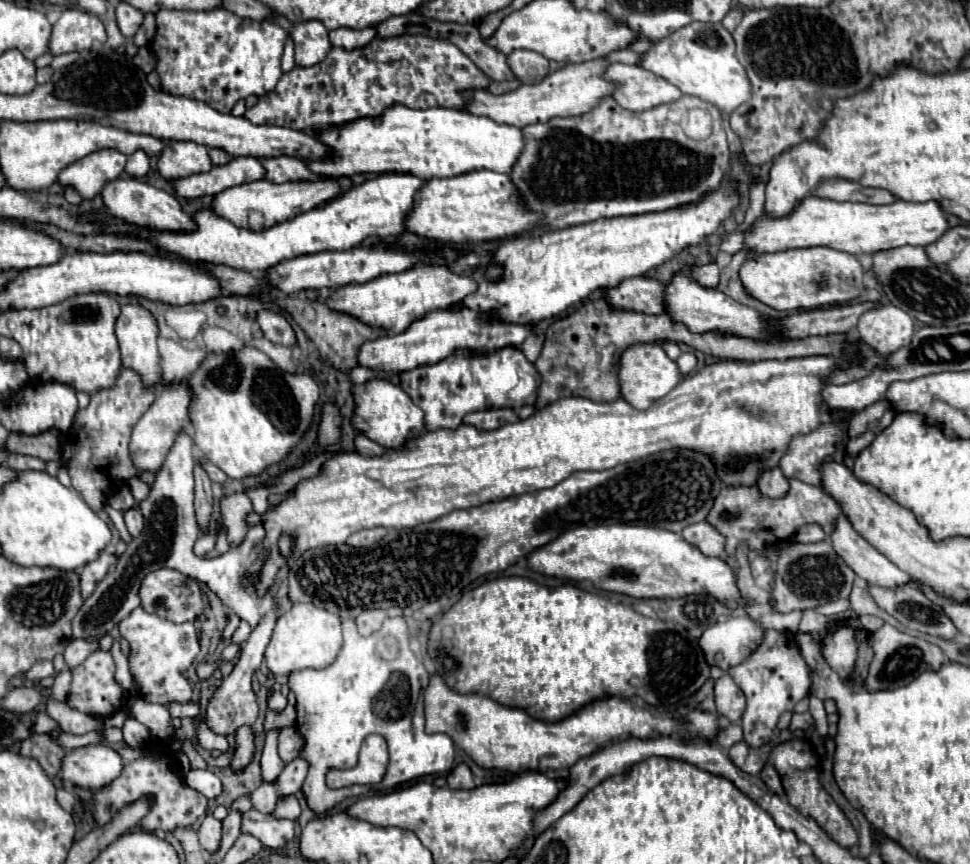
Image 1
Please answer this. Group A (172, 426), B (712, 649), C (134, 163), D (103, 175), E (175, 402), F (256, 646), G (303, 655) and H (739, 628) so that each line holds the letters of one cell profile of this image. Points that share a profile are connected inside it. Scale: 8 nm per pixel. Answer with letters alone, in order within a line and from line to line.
A E
B H
C
D
F
G

